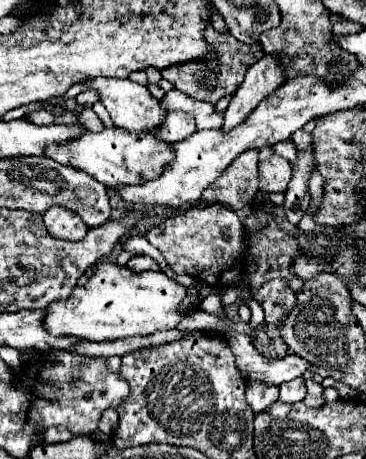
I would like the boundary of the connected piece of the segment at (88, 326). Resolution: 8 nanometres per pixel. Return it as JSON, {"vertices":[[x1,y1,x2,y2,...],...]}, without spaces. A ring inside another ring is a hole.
{"vertices":[[102,262,96,266,94,276,82,288,58,302,52,302,46,318,48,332,54,336,78,336,90,342,120,340,128,336,148,336,158,330,172,330,182,318,194,316,200,308,192,304,186,312,178,310,188,290,168,278,164,272,132,272,126,266,114,262]]}

